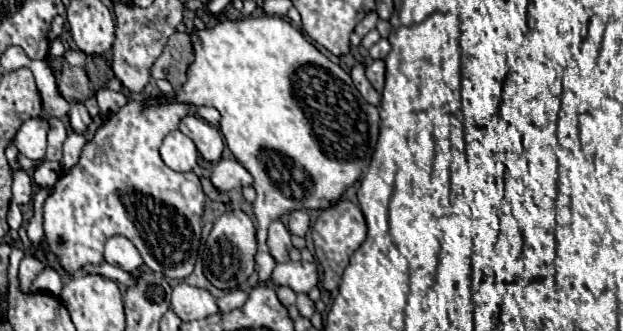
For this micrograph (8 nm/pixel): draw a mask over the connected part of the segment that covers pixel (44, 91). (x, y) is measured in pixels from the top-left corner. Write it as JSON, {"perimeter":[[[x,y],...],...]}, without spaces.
{"perimeter":[[[48,58],[46,60],[30,60],[28,68],[32,70],[32,74],[36,78],[44,112],[50,116],[56,116],[56,118],[64,118],[70,110],[70,102],[58,92],[58,86],[56,86],[54,74],[50,70]]]}

